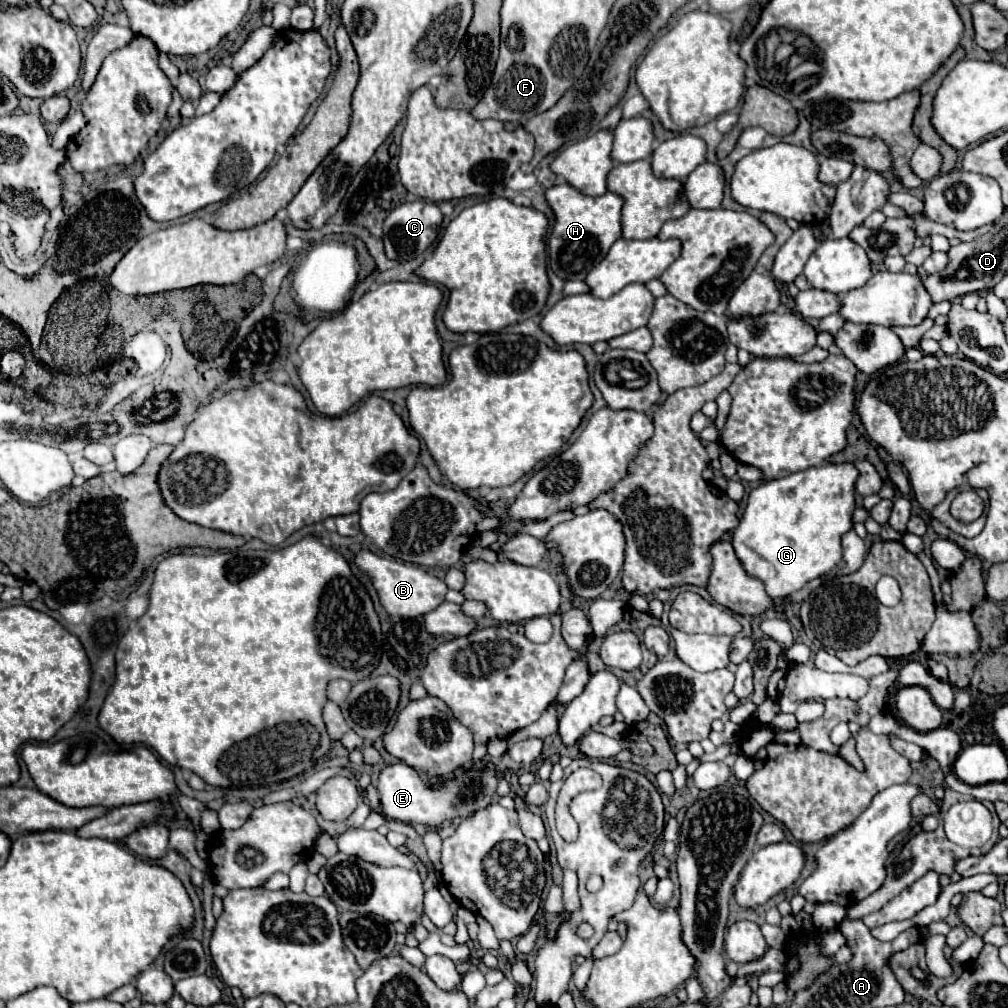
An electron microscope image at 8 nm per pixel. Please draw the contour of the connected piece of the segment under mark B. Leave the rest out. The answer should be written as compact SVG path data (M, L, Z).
M362 549L356 555L356 567L372 581L374 589L378 591L380 603L392 617L420 617L428 611L436 609L448 591L442 579L430 575L426 569L414 563L400 561L393 557L378 557L368 549Z

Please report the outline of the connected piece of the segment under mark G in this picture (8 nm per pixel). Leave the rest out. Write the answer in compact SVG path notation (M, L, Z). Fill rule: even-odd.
M826 463L820 467L810 467L806 471L792 473L782 479L764 481L750 491L748 505L744 509L740 525L732 535L732 547L744 571L750 577L760 579L764 583L768 597L772 597L774 601L784 601L792 593L800 591L808 581L828 573L840 561L842 557L840 537L842 533L852 529L856 477L858 471L852 463L840 463L840 465Z

